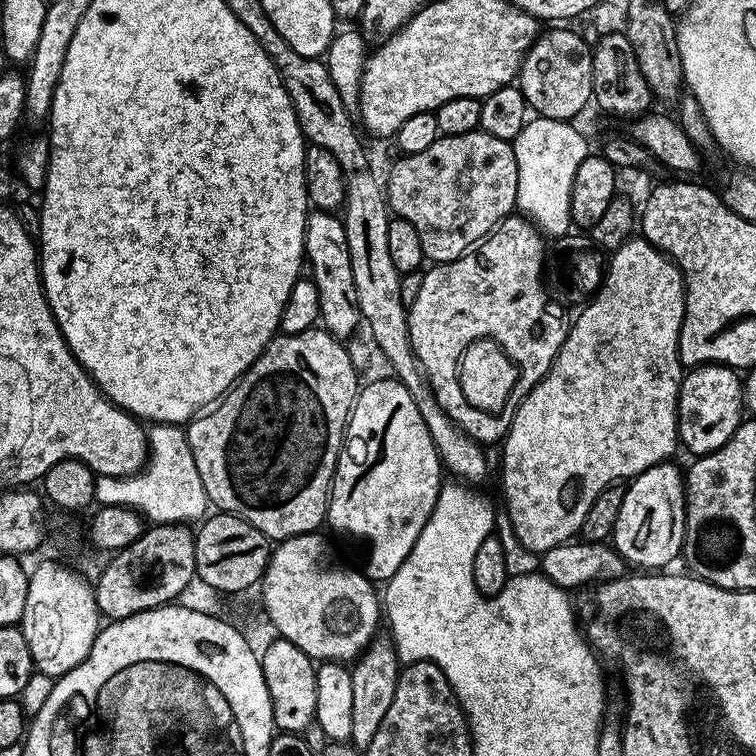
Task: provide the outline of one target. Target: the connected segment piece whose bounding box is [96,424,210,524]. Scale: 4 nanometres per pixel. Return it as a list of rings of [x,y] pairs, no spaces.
[[[154,424],[146,433],[147,464],[134,476],[99,477],[96,481],[97,501],[101,505],[117,504],[123,508],[132,508],[152,524],[188,524],[192,520],[199,521],[209,511],[210,501],[190,450],[187,431],[175,424]]]

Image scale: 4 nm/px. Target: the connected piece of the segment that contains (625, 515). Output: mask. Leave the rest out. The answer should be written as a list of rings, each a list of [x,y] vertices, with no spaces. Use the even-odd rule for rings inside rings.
[[[672,462],[656,464],[647,468],[627,485],[620,509],[614,512],[616,525],[610,537],[611,543],[629,565],[637,564],[640,570],[660,570],[663,564],[681,555],[684,546],[684,476]]]

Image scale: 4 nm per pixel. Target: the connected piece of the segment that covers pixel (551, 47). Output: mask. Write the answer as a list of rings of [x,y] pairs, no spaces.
[[[556,26],[553,32],[541,31],[536,41],[528,47],[523,62],[520,63],[518,87],[524,96],[525,105],[533,108],[533,113],[551,120],[571,121],[592,100],[592,48],[583,38],[568,26]]]

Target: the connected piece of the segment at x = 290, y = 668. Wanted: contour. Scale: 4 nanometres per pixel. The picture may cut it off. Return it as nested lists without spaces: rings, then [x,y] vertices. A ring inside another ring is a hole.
[[[275,638],[265,646],[260,656],[260,669],[272,703],[272,723],[281,733],[300,734],[316,718],[316,669],[311,656],[307,656],[294,642]]]

